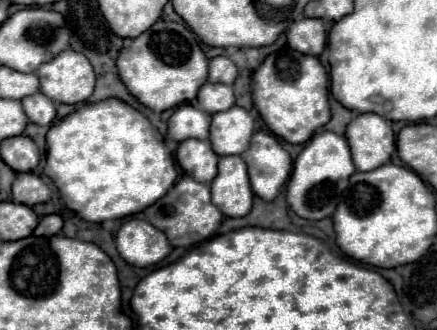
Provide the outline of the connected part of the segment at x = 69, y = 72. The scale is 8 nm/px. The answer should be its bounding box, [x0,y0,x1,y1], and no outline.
[36,50,96,104]

